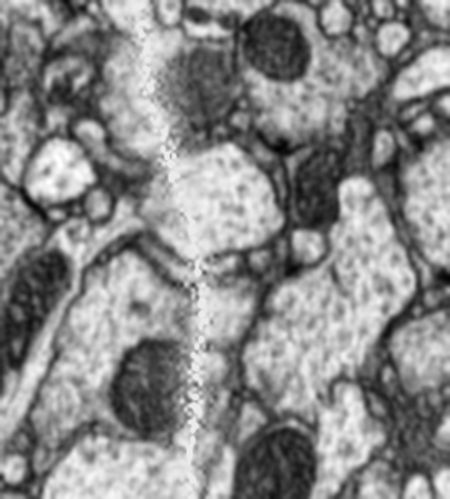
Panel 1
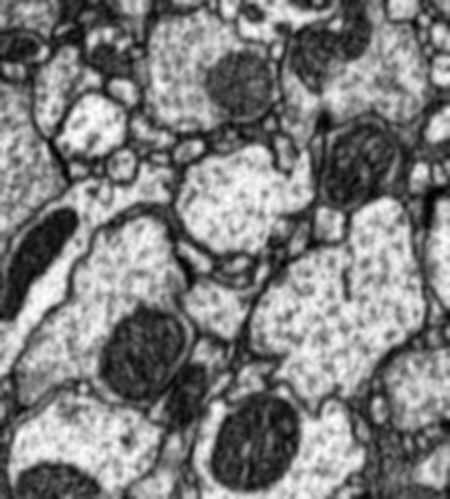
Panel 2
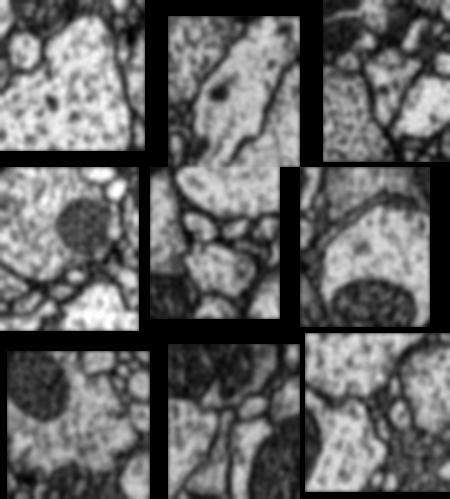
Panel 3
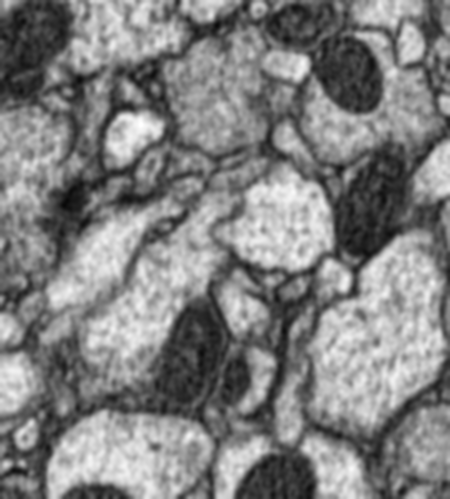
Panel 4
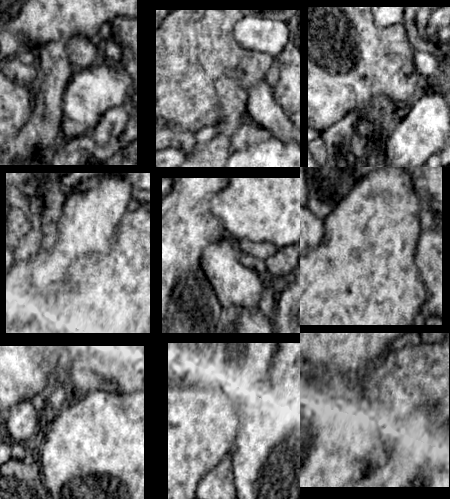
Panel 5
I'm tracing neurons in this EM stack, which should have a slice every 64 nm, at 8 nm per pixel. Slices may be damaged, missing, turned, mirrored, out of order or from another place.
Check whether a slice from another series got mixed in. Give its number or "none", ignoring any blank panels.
none

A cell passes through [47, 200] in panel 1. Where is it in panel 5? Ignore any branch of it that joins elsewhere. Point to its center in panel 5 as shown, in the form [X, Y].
[89, 94]

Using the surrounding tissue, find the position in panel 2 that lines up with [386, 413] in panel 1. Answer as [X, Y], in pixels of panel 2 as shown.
[371, 439]

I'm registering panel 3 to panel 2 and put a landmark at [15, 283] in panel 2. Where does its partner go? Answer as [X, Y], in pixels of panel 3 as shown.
[204, 123]

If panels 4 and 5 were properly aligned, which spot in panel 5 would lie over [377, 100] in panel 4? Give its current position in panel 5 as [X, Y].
[356, 62]

